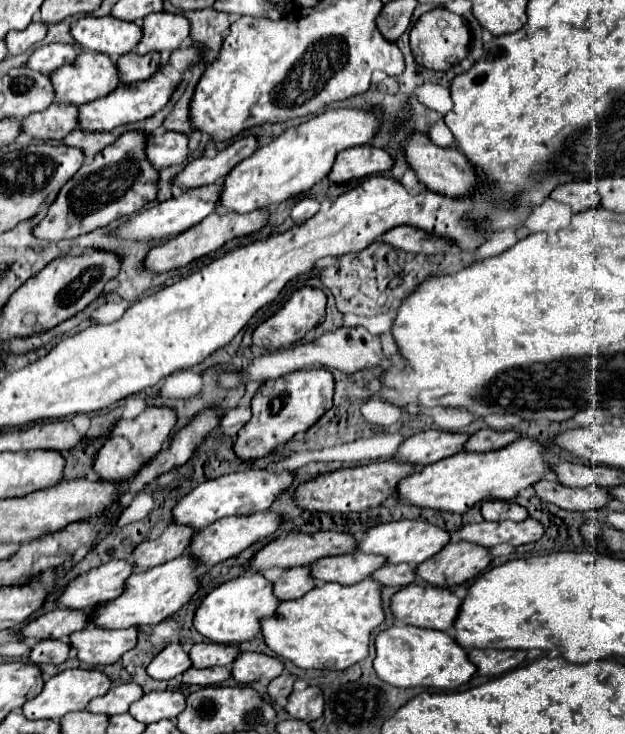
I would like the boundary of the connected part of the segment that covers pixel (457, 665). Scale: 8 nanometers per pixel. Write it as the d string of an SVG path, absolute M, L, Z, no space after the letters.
M398 625L376 635L374 671L384 683L392 687L434 687L450 691L468 683L476 667L468 661L466 651L458 647L448 633Z

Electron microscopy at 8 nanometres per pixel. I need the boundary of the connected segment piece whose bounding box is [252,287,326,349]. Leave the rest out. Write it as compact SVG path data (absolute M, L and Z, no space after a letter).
M300 287L292 293L292 297L266 321L262 321L254 333L252 333L252 341L258 347L288 347L294 345L296 341L300 341L308 331L312 331L316 325L320 325L324 321L324 309L326 309L326 295L322 289L312 289L312 287Z

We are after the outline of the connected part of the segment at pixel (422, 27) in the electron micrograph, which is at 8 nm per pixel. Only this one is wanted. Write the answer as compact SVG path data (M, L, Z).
M436 7L424 13L410 31L410 47L414 59L420 65L434 71L448 71L454 65L458 65L468 55L468 43L470 43L470 31L466 19L456 13L450 13L446 7Z

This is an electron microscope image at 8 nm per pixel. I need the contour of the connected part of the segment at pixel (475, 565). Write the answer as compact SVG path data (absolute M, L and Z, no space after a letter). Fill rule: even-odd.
M450 541L434 557L416 567L416 575L436 587L452 587L478 577L490 565L488 549L468 543Z

